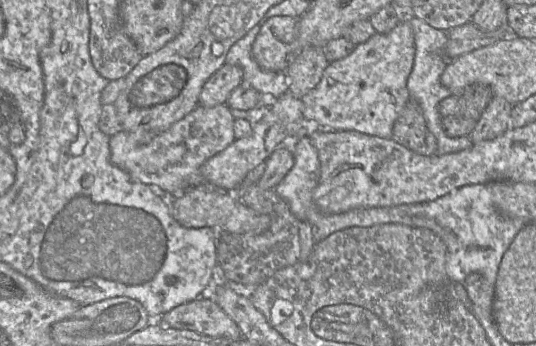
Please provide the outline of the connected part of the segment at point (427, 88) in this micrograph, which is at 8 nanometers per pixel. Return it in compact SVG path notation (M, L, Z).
M418 18L411 19L409 24L413 30L415 43L413 68L407 81L410 100L415 101L420 105L426 125L436 139L437 148L435 155L441 156L466 150L472 146L469 136L456 138L447 136L442 127L441 120L443 117L438 111L440 102L452 95L452 93L441 83L441 75L449 63L449 60L443 54L448 32L435 29Z

